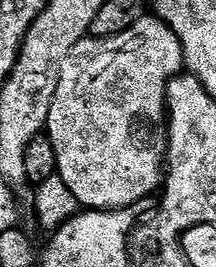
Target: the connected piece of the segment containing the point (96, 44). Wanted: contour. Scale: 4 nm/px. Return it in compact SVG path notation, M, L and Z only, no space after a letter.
M155 17L139 19L137 23L130 25L130 29L126 29L126 33L118 33L114 37L106 37L105 39L85 37L80 40L78 45L74 45L74 49L70 49L70 53L64 58L60 66L58 85L48 110L46 134L48 140L54 145L56 169L59 177L62 181L66 181L66 189L70 189L70 193L74 193L74 197L80 202L81 208L116 211L120 207L136 207L147 195L152 195L155 191L157 194L162 183L161 172L159 170L156 172L156 166L159 163L161 166L162 163L162 139L161 136L159 139L156 134L159 131L161 134L162 124L166 119L166 84L168 80L181 74L184 70L184 54L180 51L180 43L176 39L176 34L168 28L166 23Z

